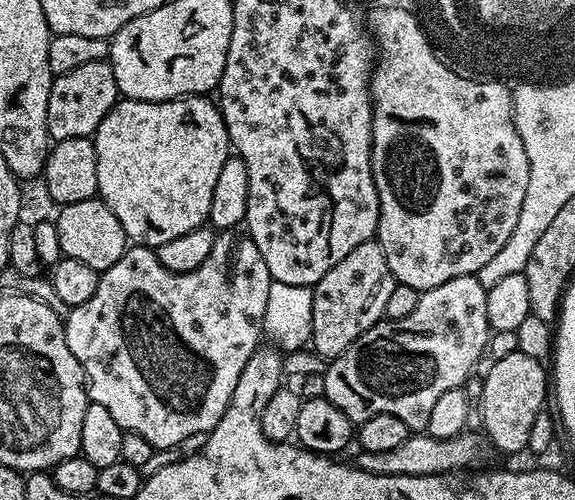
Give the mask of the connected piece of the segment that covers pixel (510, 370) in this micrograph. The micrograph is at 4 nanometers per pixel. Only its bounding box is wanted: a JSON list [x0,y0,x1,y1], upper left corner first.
[478,352,550,453]

